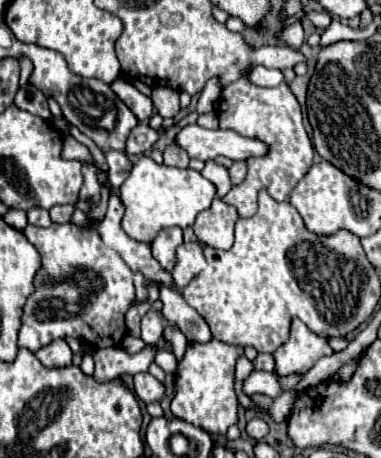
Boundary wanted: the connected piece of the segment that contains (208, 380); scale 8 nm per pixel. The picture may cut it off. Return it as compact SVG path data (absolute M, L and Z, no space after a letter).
M216 339L208 343L190 343L174 375L176 393L170 403L172 415L204 429L210 435L226 435L228 427L238 423L238 397L234 393L234 369L238 357L242 355L244 349L240 345L228 345Z

